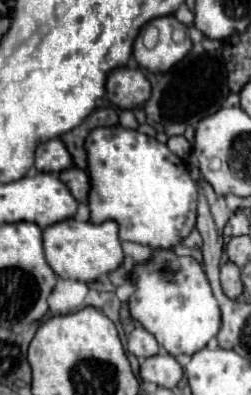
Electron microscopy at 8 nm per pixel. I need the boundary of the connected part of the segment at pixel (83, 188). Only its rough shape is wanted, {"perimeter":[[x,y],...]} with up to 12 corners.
{"perimeter":[[75,166],[59,172],[77,202],[87,202],[89,176]]}

